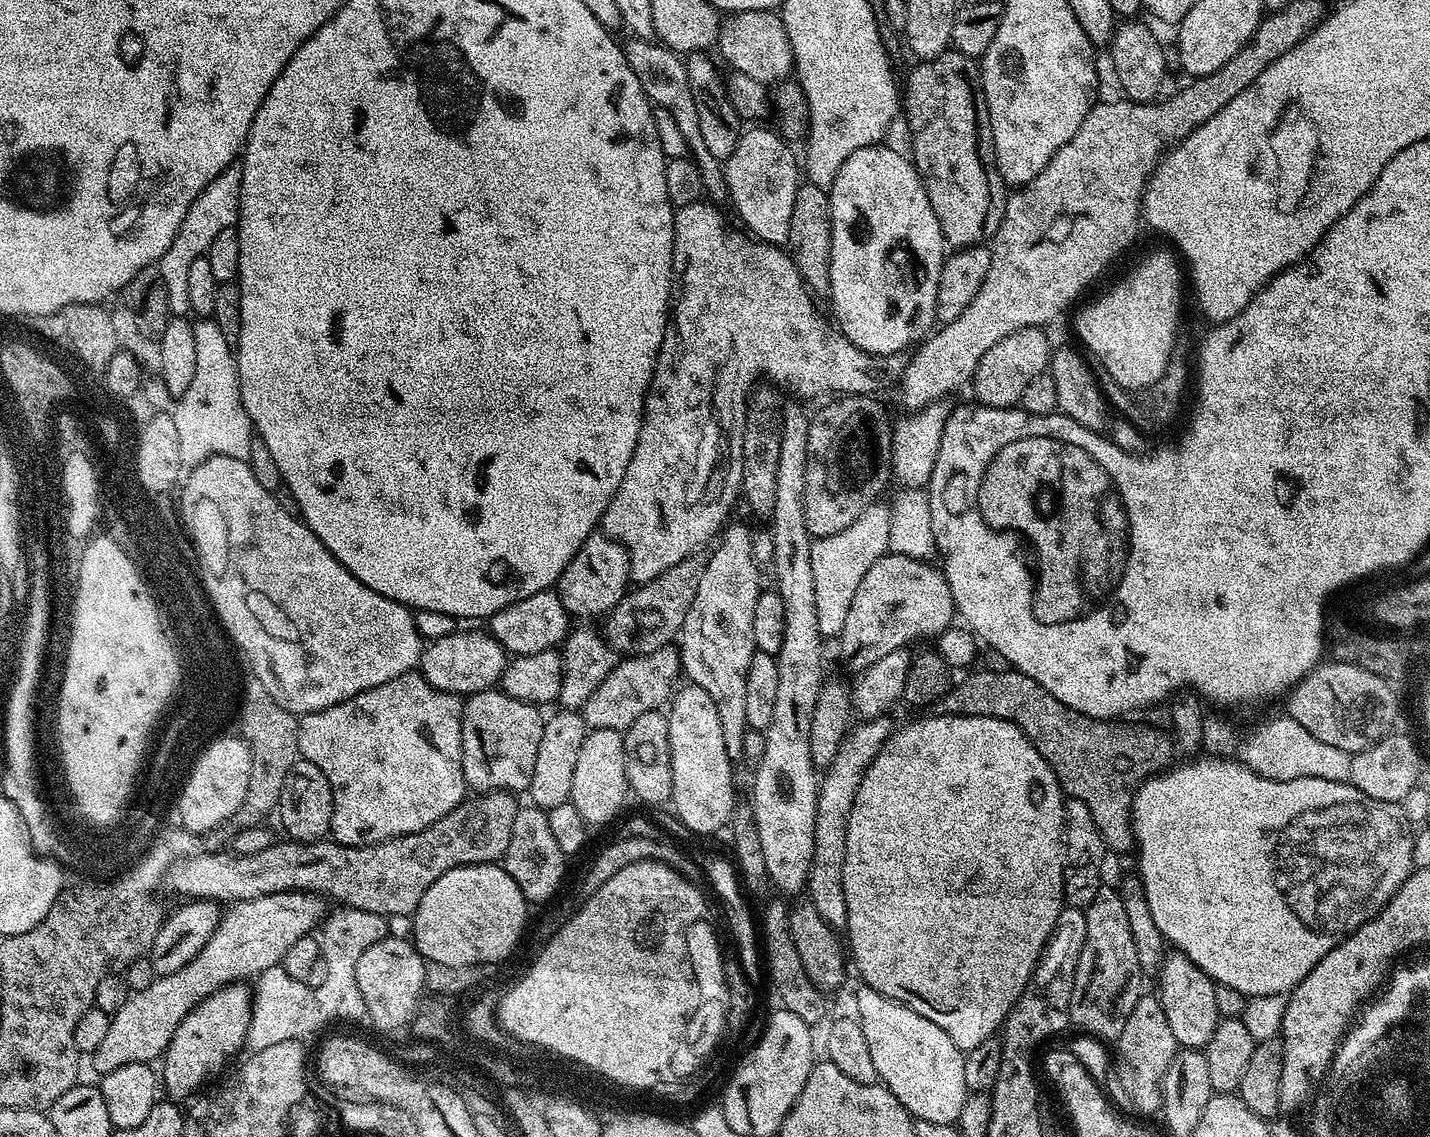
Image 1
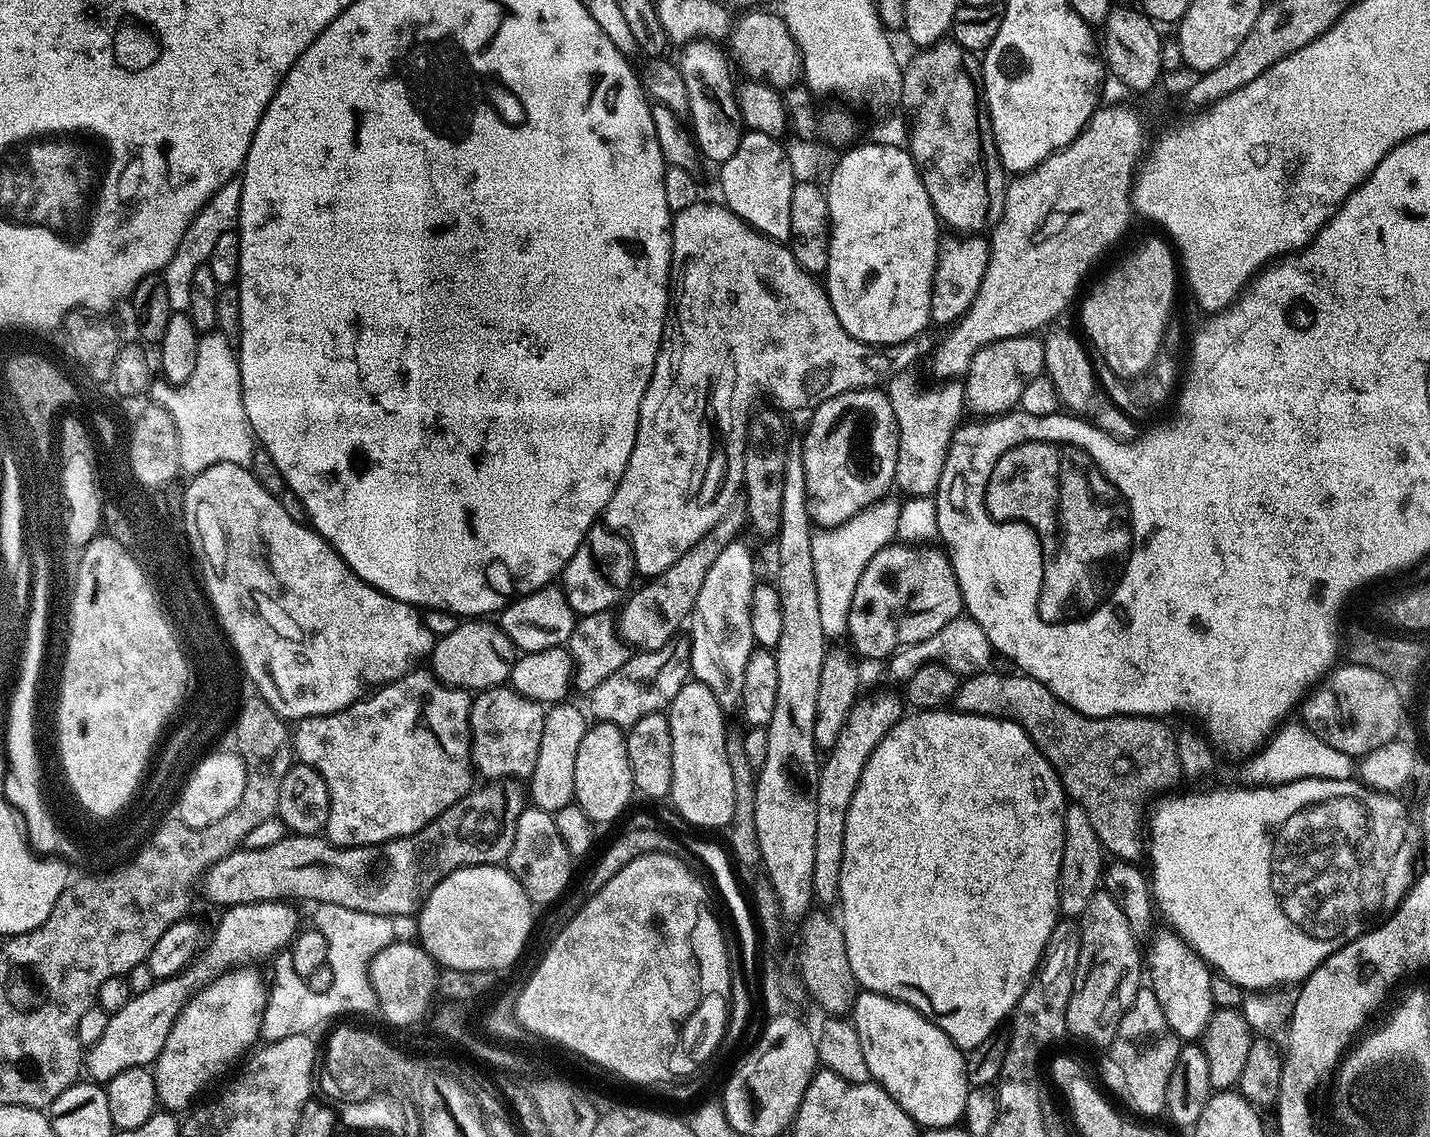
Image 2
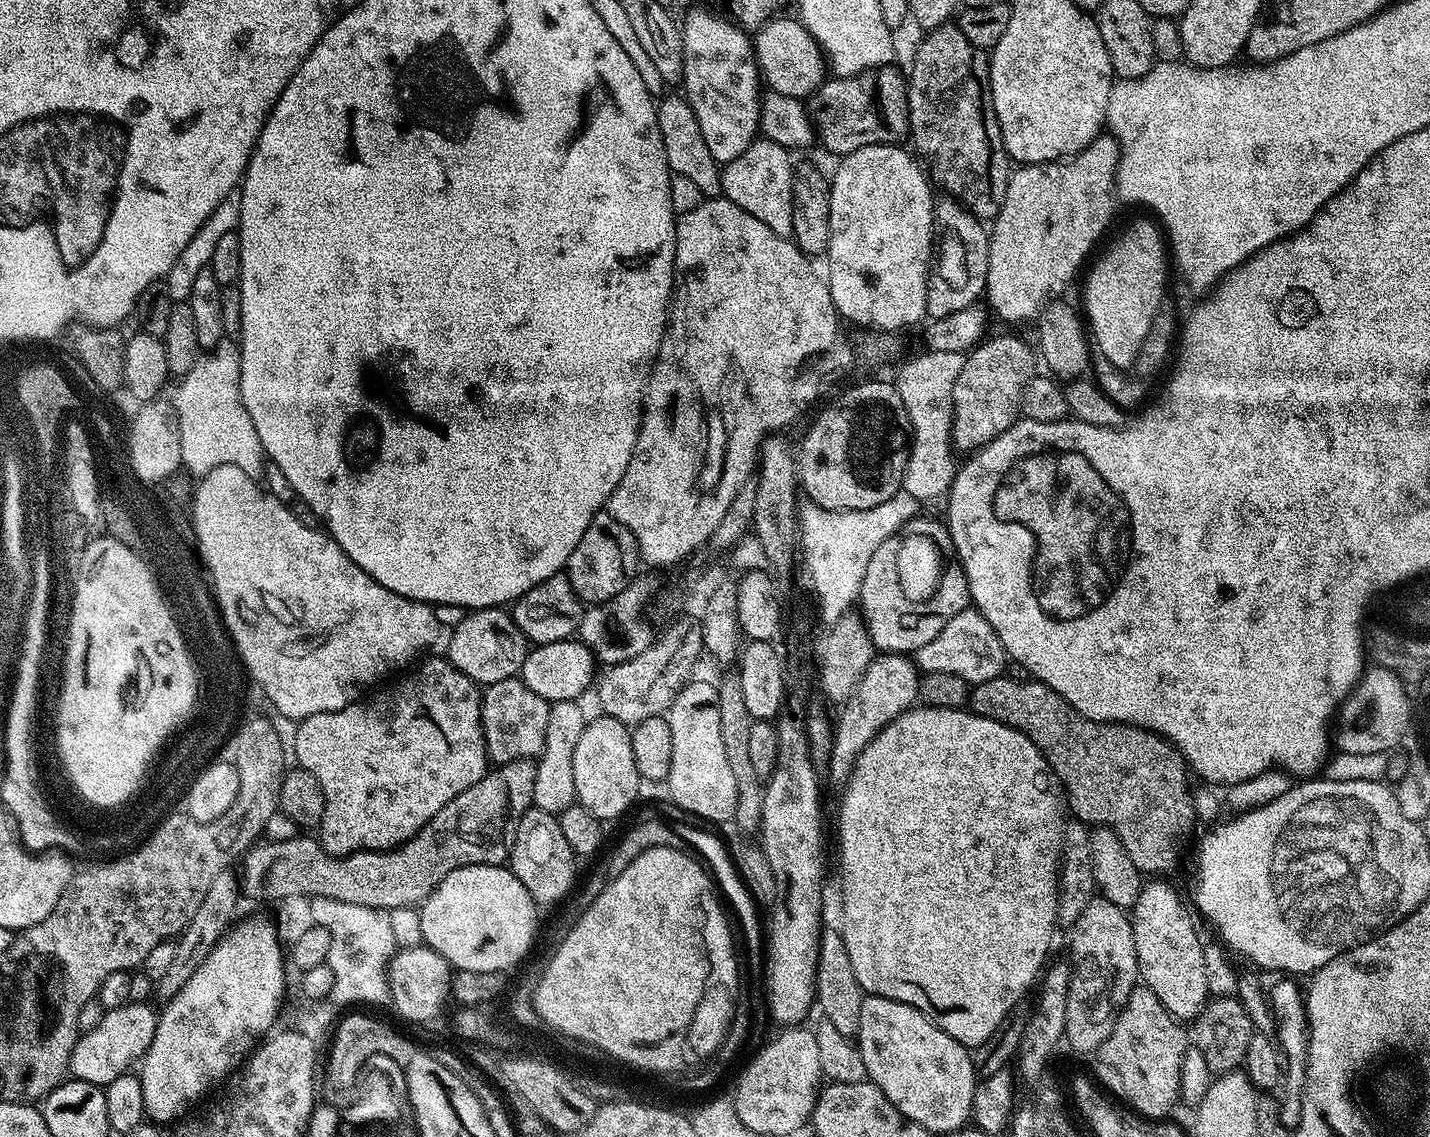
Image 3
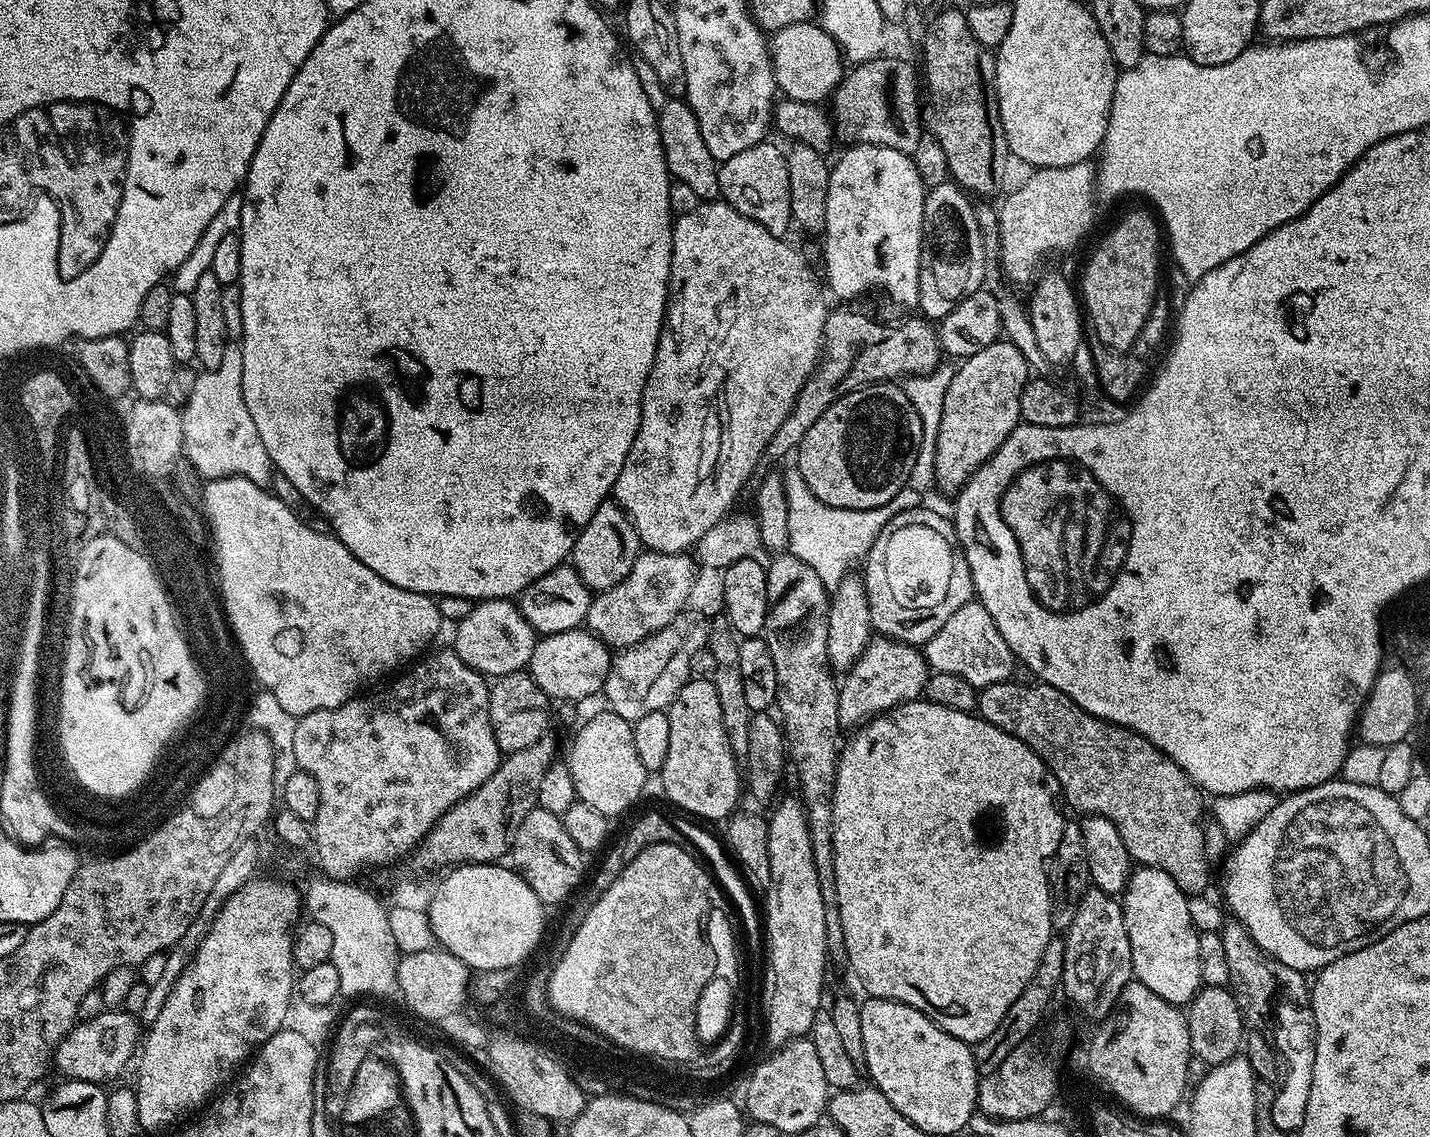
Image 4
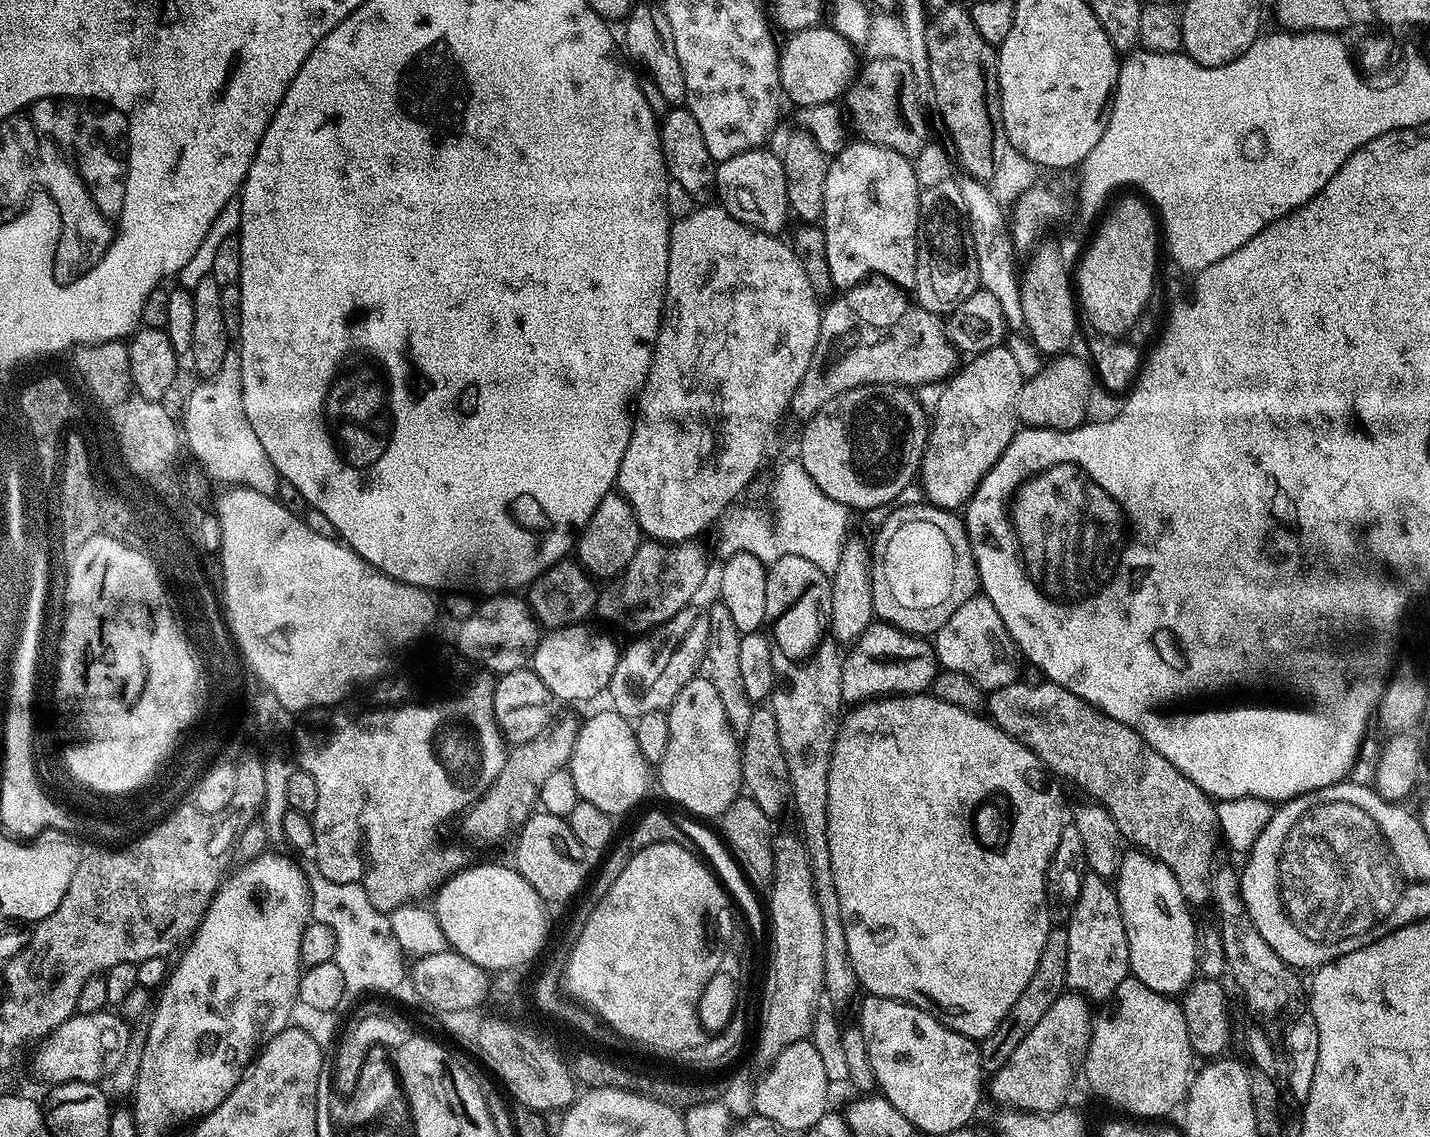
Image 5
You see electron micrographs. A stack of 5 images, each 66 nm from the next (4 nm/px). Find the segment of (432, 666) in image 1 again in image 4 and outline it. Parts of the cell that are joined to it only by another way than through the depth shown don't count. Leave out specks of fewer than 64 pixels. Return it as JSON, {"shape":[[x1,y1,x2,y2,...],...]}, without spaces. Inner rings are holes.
{"shape":[[511,599,481,600,473,603,469,616,462,618,455,628,456,657,467,668,474,669,485,678,525,671,538,639,537,632,532,629,530,622,526,622,519,607]]}

